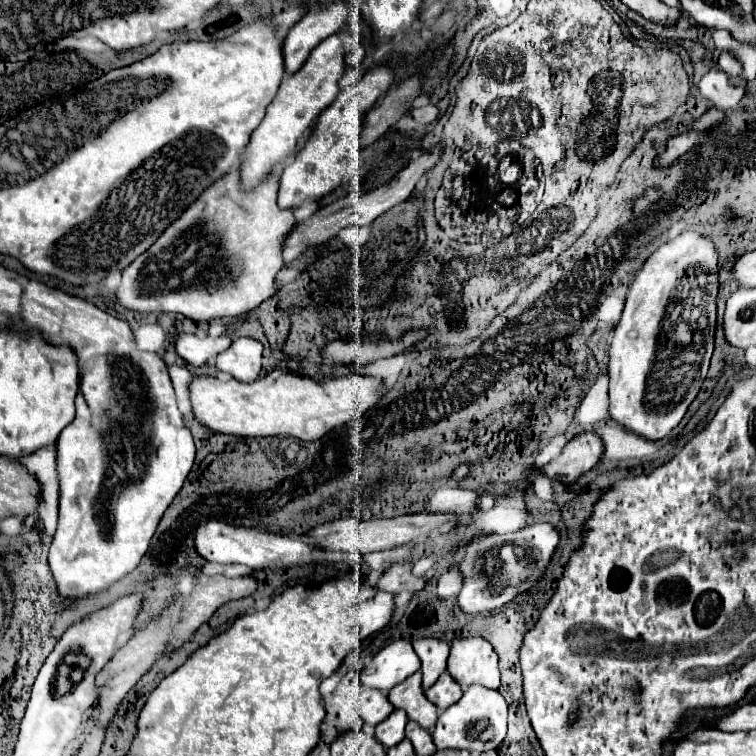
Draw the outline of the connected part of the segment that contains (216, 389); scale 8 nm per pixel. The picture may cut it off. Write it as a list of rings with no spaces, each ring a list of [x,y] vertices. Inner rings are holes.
[[[272,369],[268,375],[260,377],[254,383],[242,383],[236,379],[222,383],[214,377],[196,377],[190,383],[190,401],[192,401],[196,419],[202,425],[214,429],[216,433],[228,433],[228,435],[240,435],[240,437],[274,437],[274,435],[288,437],[290,435],[290,437],[296,437],[302,441],[318,441],[330,429],[362,417],[368,409],[376,407],[382,397],[384,397],[382,377],[370,377],[360,371],[348,371],[338,377],[326,375],[324,383],[320,383],[318,379],[312,379],[312,377],[292,373],[288,369]]]

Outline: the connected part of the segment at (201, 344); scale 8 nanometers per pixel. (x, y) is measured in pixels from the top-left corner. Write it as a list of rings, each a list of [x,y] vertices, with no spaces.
[[[180,335],[176,343],[176,351],[192,365],[212,363],[218,353],[228,349],[232,343],[230,335],[222,337],[196,337],[196,335]]]

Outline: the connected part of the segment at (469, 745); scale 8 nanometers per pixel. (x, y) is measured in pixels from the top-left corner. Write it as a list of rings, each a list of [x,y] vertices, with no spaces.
[[[472,685],[464,691],[462,699],[440,713],[438,723],[432,731],[434,745],[438,749],[468,749],[468,751],[490,751],[496,749],[506,737],[508,703],[498,691],[482,685]]]

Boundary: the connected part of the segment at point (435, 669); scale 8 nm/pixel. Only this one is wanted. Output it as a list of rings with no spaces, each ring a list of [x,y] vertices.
[[[416,639],[414,649],[422,661],[422,687],[428,689],[436,683],[436,679],[446,671],[446,661],[448,661],[448,651],[450,645],[440,639]]]

